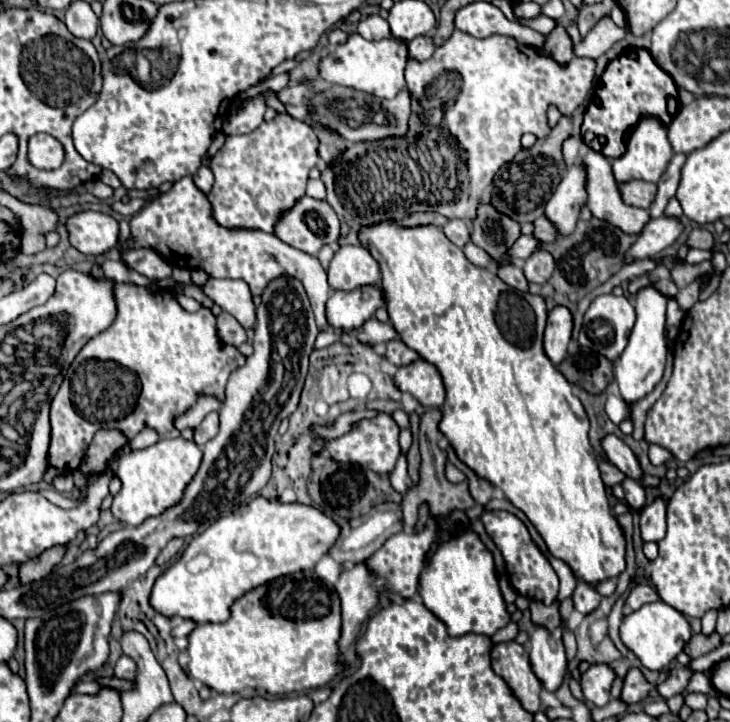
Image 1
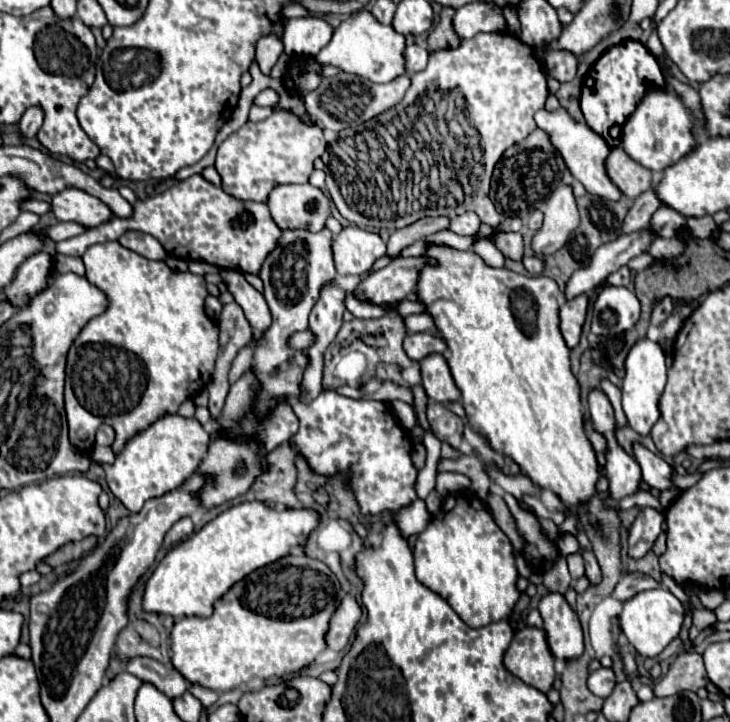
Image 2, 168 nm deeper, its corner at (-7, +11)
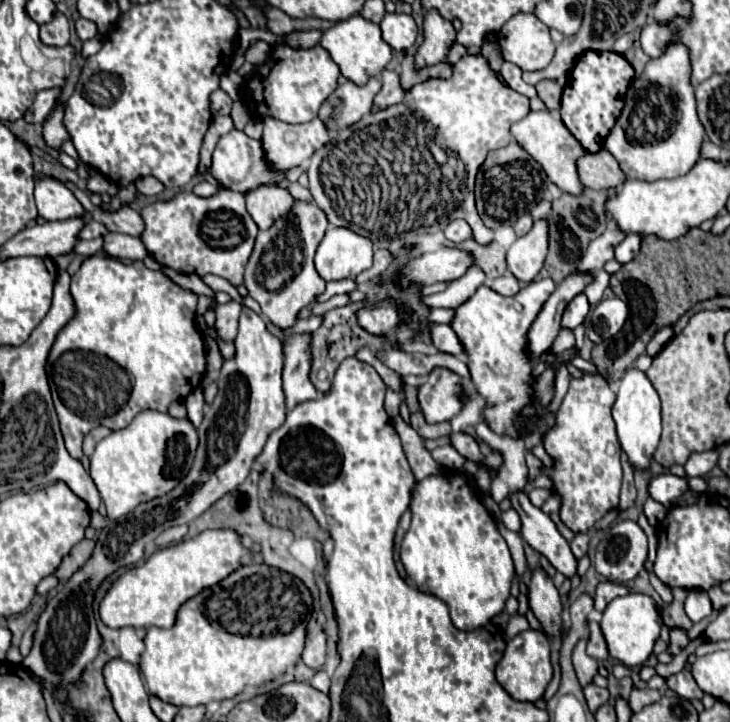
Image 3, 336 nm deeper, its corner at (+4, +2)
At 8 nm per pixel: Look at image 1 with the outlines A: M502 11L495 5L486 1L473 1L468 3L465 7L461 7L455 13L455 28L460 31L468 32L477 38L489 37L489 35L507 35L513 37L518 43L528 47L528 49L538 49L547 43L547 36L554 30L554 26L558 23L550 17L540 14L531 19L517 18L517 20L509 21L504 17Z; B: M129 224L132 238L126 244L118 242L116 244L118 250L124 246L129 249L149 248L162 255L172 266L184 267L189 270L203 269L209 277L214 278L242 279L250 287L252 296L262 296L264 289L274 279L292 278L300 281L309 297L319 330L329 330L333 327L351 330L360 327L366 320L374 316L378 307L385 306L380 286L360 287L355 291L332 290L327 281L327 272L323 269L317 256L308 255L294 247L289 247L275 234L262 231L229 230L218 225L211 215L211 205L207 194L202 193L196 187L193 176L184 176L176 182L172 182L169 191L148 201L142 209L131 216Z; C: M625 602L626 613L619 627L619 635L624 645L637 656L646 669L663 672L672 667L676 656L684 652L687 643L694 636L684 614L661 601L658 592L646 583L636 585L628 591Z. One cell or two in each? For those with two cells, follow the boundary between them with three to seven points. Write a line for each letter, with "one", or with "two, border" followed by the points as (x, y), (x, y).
A: two, border (516, 22), (534, 28), (546, 36)
B: two, border (333, 290), (327, 296), (324, 304), (324, 317), (330, 328)
C: two, border (659, 600), (647, 602), (635, 610), (626, 612)

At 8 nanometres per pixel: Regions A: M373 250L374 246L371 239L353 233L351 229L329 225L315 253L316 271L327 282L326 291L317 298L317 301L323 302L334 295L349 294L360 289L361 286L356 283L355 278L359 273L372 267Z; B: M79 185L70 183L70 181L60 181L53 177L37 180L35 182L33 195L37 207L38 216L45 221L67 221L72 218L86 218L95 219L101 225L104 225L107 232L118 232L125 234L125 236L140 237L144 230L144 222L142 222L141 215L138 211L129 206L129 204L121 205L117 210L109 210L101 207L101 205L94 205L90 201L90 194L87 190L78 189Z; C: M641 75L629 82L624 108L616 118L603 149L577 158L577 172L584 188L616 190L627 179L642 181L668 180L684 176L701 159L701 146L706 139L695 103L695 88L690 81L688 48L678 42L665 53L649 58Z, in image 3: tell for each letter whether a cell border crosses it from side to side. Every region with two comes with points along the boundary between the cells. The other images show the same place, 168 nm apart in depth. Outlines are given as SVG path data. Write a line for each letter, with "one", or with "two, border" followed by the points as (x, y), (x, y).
A: two, border (354, 278), (341, 278), (327, 282)
B: two, border (60, 181), (71, 191), (88, 216)
C: two, border (603, 148), (615, 158), (619, 168), (627, 178)

